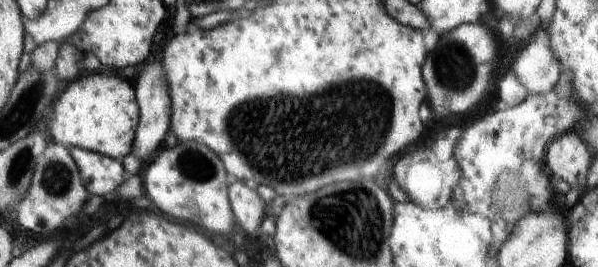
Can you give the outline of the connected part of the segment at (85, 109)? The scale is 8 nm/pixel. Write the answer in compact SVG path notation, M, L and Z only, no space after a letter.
M83 73L77 81L72 81L71 85L57 97L53 109L53 119L51 122L51 137L55 144L63 144L66 147L81 148L95 153L112 157L123 162L123 158L134 149L134 139L136 127L140 120L140 109L137 103L136 93L133 86L128 83L124 76L107 76L95 73L90 75Z

